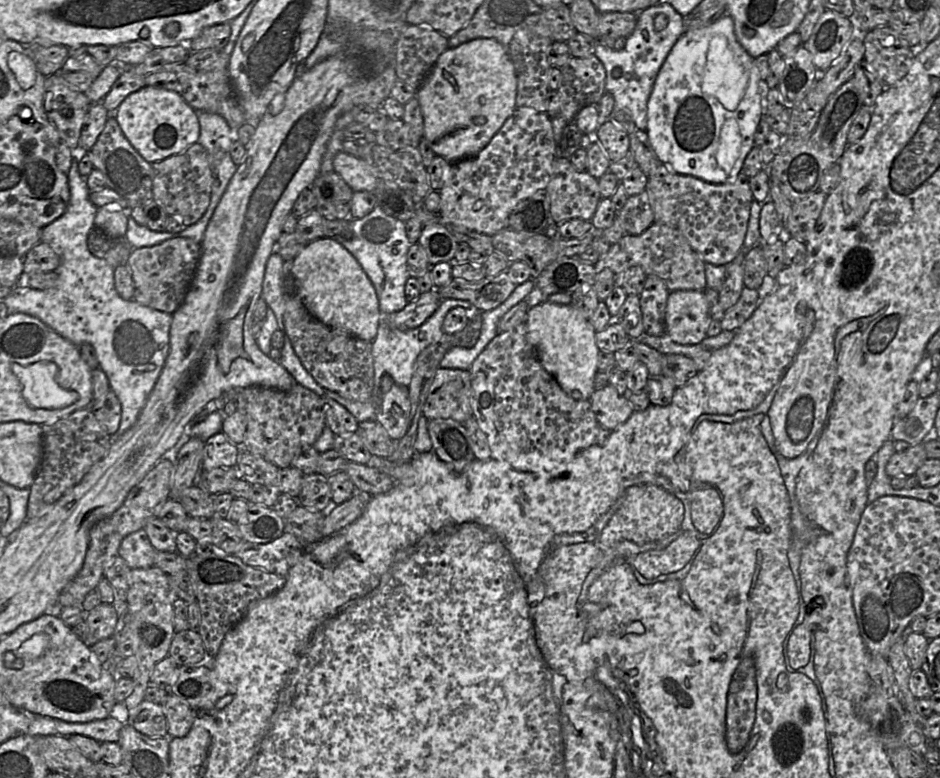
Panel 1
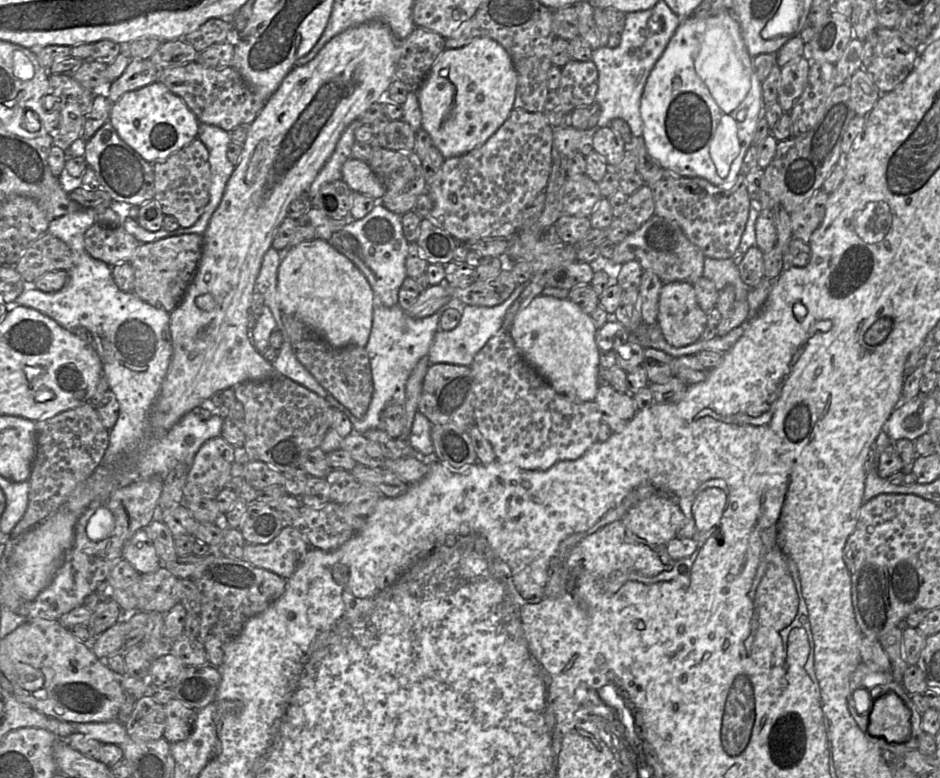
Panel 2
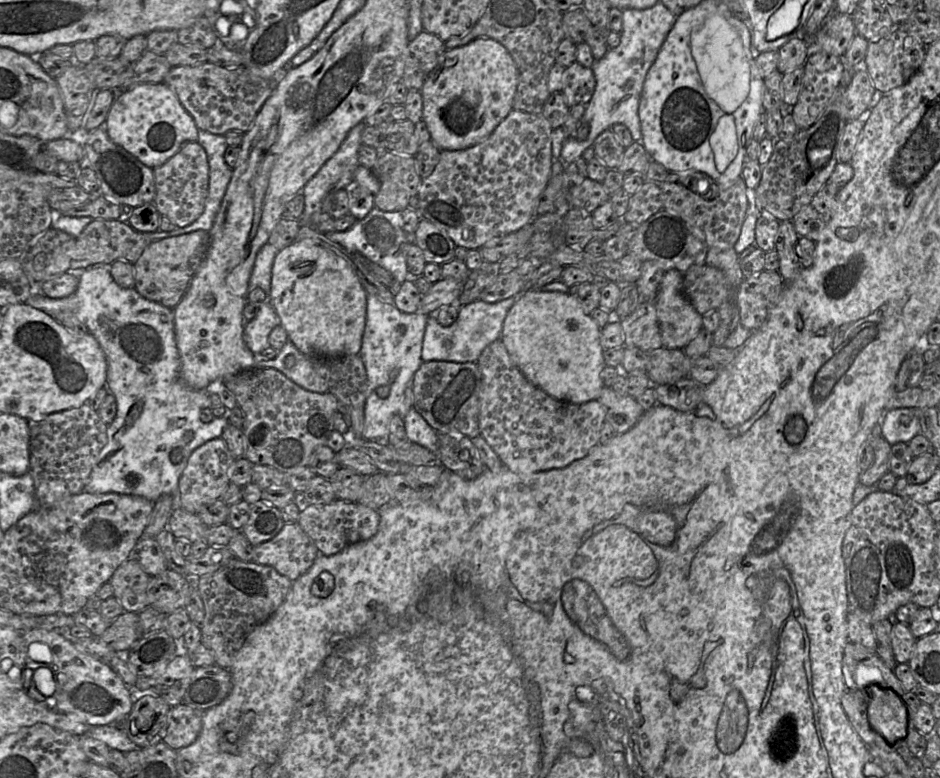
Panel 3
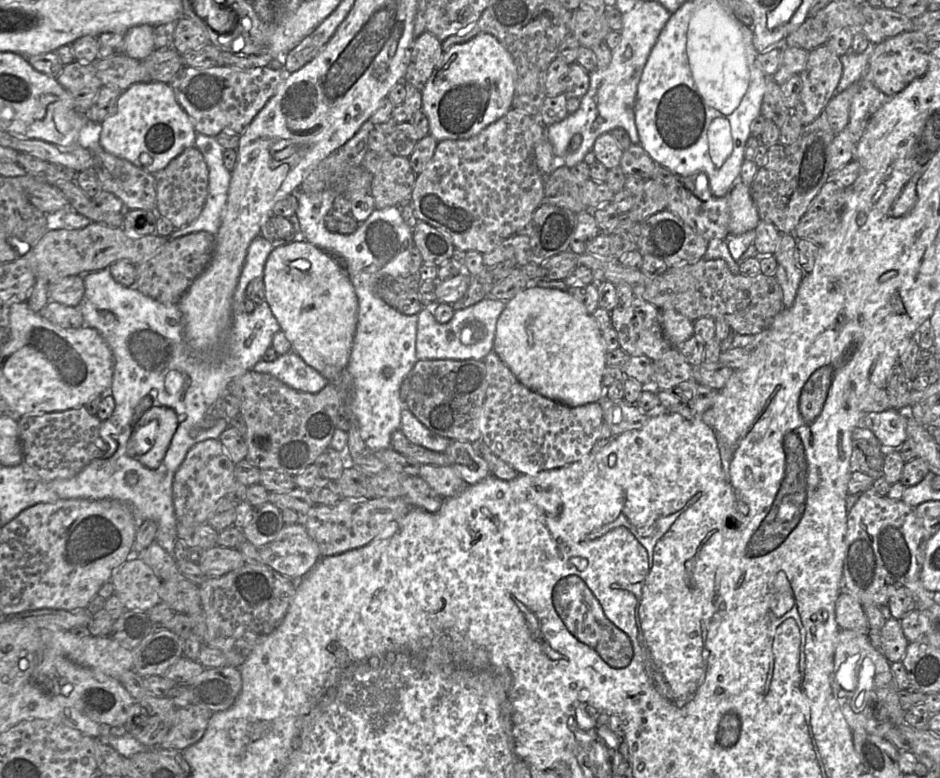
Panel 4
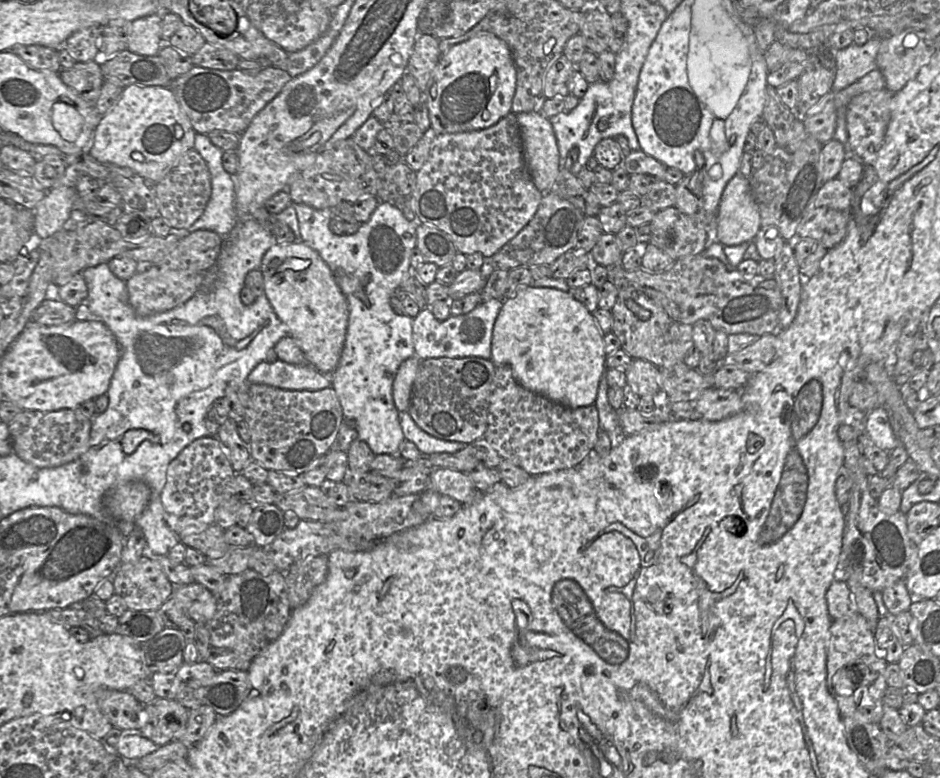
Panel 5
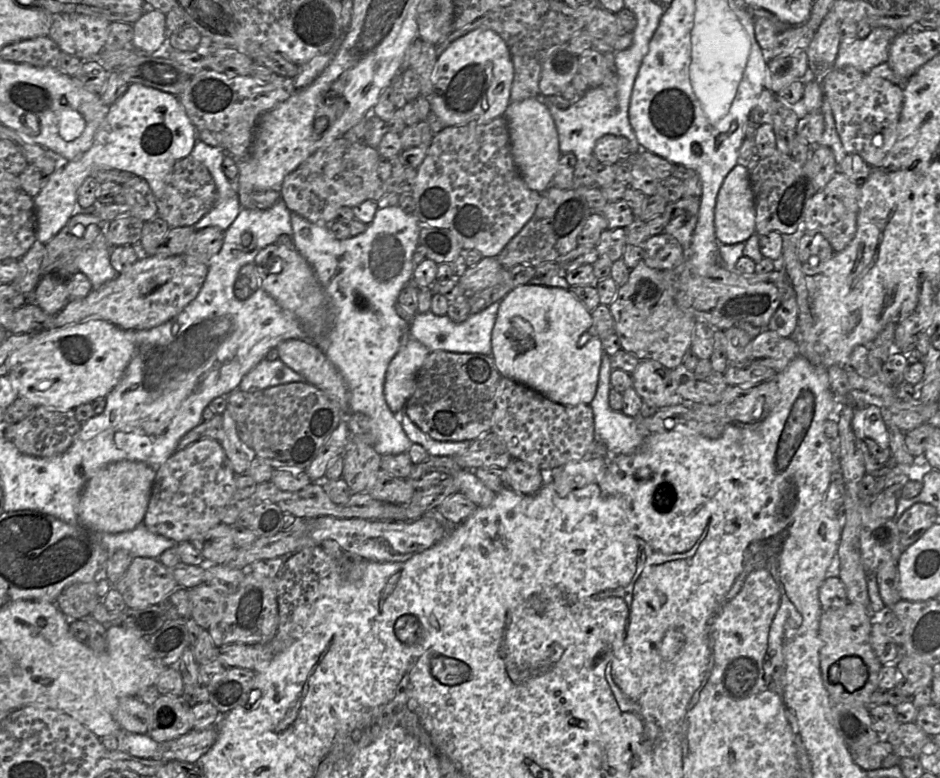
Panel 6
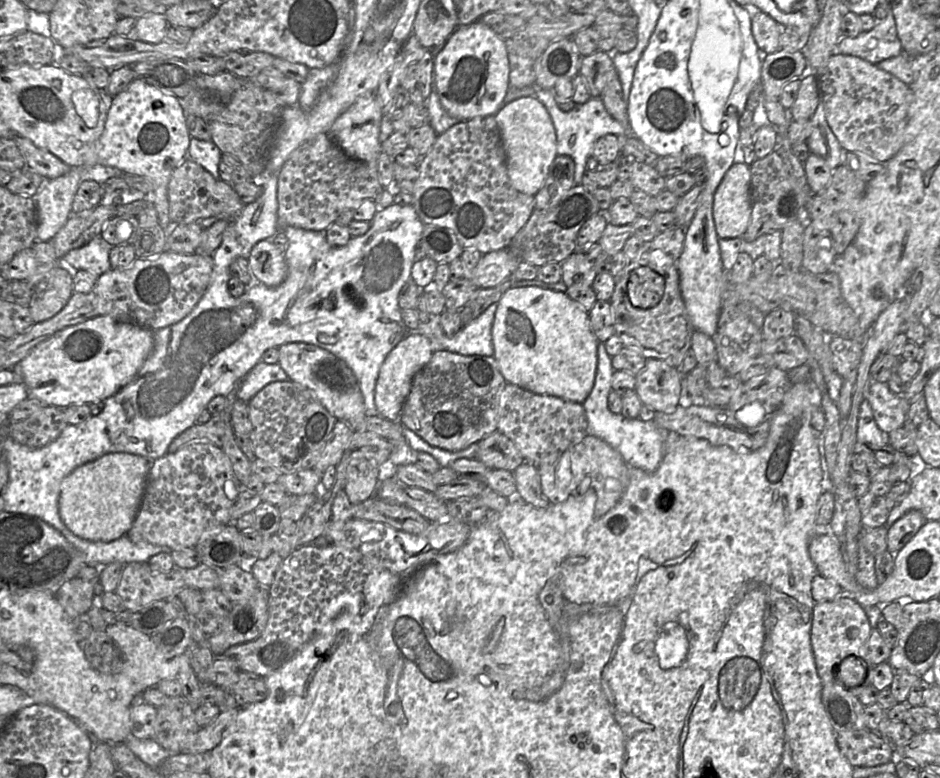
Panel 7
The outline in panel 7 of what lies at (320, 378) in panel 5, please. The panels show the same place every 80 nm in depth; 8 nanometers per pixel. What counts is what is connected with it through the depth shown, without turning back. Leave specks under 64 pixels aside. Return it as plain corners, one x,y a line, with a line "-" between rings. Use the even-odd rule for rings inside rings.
260,361
241,380
235,397
247,403
266,385
273,382
286,381
289,378
278,363
267,364

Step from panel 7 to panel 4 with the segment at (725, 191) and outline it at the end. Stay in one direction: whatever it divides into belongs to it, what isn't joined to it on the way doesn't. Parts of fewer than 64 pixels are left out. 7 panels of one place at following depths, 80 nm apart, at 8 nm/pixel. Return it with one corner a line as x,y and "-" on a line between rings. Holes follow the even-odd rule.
738,180
728,193
728,203
730,236
755,230
761,219
752,199
750,186

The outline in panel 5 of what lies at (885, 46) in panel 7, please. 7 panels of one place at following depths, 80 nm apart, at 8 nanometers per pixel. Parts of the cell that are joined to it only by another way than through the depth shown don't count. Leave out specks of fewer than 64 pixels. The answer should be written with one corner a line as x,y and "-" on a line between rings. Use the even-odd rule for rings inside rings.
871,36
862,46
851,44
836,51
836,76
832,91
838,92
878,69
876,57
883,38

